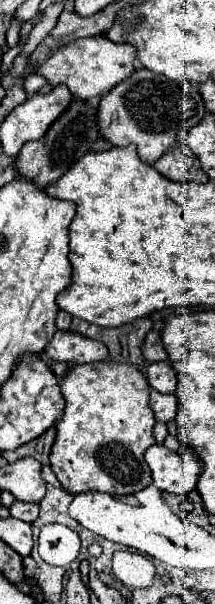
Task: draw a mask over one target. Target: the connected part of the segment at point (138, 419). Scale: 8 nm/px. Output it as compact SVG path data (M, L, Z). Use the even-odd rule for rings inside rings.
M96 361L74 365L60 383L66 399L64 415L56 423L56 441L50 451L50 469L70 493L102 491L130 495L150 485L144 453L154 445L154 413L148 407L150 387L142 371L130 363Z

